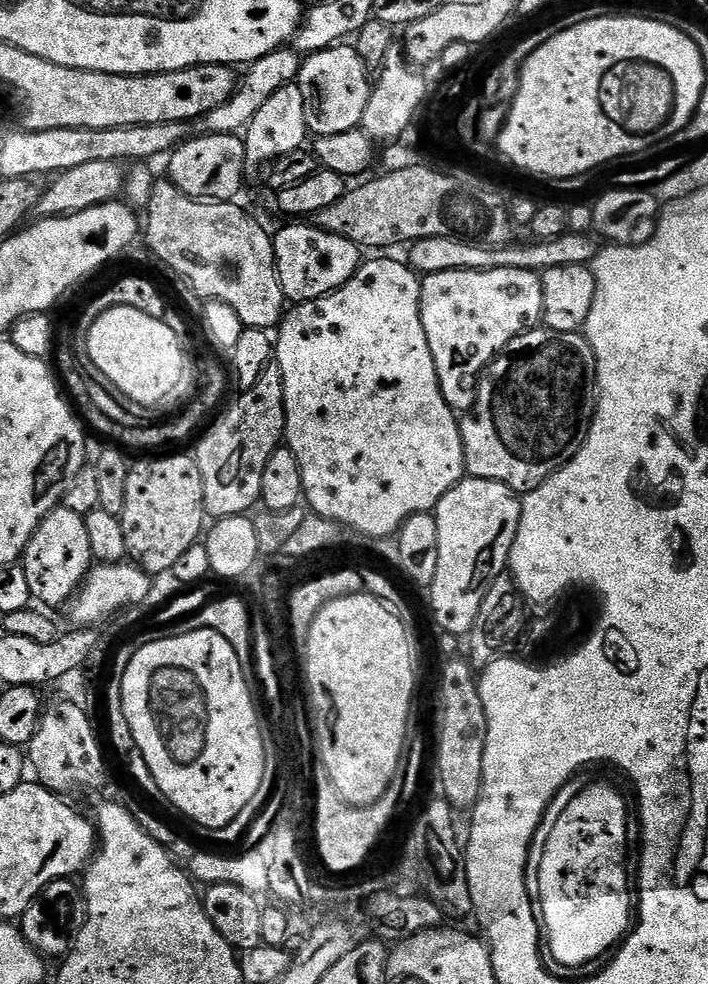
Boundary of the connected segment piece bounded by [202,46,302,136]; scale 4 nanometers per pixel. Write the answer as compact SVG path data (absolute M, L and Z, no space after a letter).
M285 46L247 65L243 69L244 76L242 72L231 98L202 117L203 131L213 136L218 134L235 136L243 133L254 118L254 114L258 114L258 110L262 110L266 106L266 98L270 98L270 94L278 94L278 90L282 90L282 86L299 81L301 63L301 53L291 46Z

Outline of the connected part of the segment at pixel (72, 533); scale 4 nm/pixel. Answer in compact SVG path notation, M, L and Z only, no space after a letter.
M63 506L46 514L46 518L38 526L38 530L34 530L26 546L22 563L33 601L37 605L45 604L40 605L45 609L60 608L63 604L65 607L80 591L81 584L94 567L84 517Z

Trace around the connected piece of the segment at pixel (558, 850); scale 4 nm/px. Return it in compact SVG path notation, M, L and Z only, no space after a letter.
M592 774L573 776L571 782L562 786L560 793L552 799L534 834L528 855L531 876L528 890L538 907L542 940L550 960L552 955L553 962L564 968L580 968L583 964L594 963L599 956L607 957L629 935L634 920L640 821L637 813L628 809L628 800L621 796L618 785L588 775Z

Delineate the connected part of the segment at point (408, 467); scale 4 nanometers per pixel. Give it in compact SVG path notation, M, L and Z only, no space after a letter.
M372 260L369 264L368 261L361 263L360 268L337 292L322 298L305 300L289 307L274 336L274 362L282 370L284 383L284 440L286 447L294 454L294 458L298 458L307 507L315 515L336 520L347 528L354 529L361 537L395 537L402 525L414 514L432 512L436 509L440 499L466 476L460 420L442 394L434 358L430 354L430 342L422 326L420 317L422 280L407 263L404 264L399 264L396 260Z

